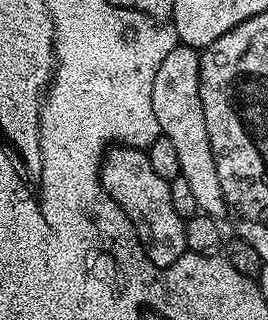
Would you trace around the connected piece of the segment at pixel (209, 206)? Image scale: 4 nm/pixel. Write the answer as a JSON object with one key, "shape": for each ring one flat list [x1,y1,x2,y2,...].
{"shape":[[178,45,163,57,163,65,155,72,155,82,151,88,151,105,155,105,155,117,161,126,162,135,166,135,175,145,179,153,179,169,183,178,191,185,192,194,198,202,199,212,214,217,226,214,225,198,223,197,223,185,219,185,219,169,215,169,215,157,211,149,211,141,207,137,207,121,203,121,203,105,199,97,199,69,201,68,201,56,198,48]]}

